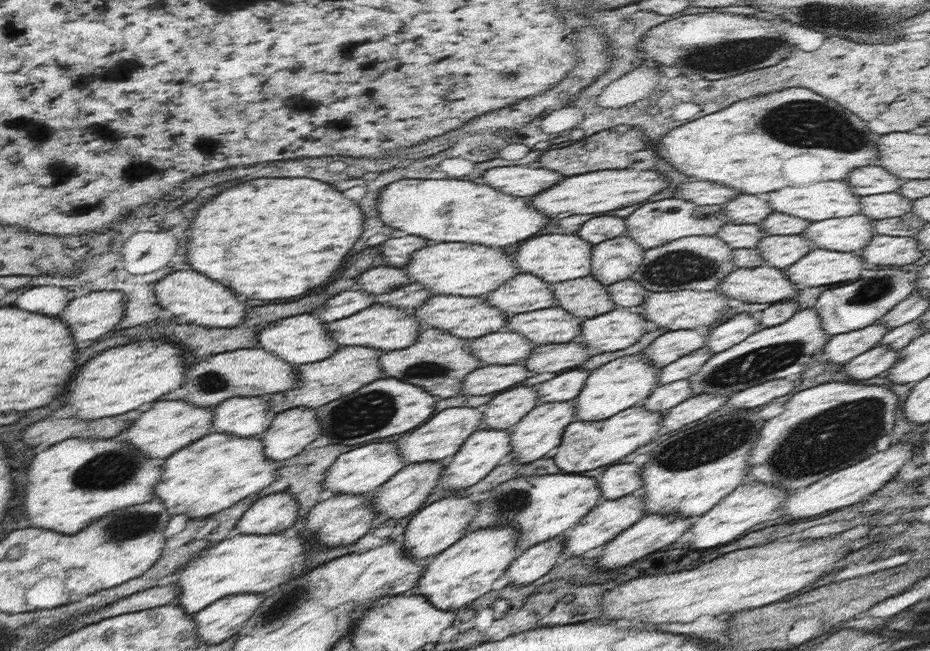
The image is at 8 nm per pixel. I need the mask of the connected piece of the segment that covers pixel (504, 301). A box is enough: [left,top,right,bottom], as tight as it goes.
[486,273,555,318]

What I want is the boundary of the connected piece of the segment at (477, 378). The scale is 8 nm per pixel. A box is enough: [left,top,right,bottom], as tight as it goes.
[464,362,528,396]

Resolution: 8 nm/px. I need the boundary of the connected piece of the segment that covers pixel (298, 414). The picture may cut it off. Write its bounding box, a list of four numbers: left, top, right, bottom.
[260,407,322,463]

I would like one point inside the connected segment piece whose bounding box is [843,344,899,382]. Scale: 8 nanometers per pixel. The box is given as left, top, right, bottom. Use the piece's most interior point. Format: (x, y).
(871, 363)

